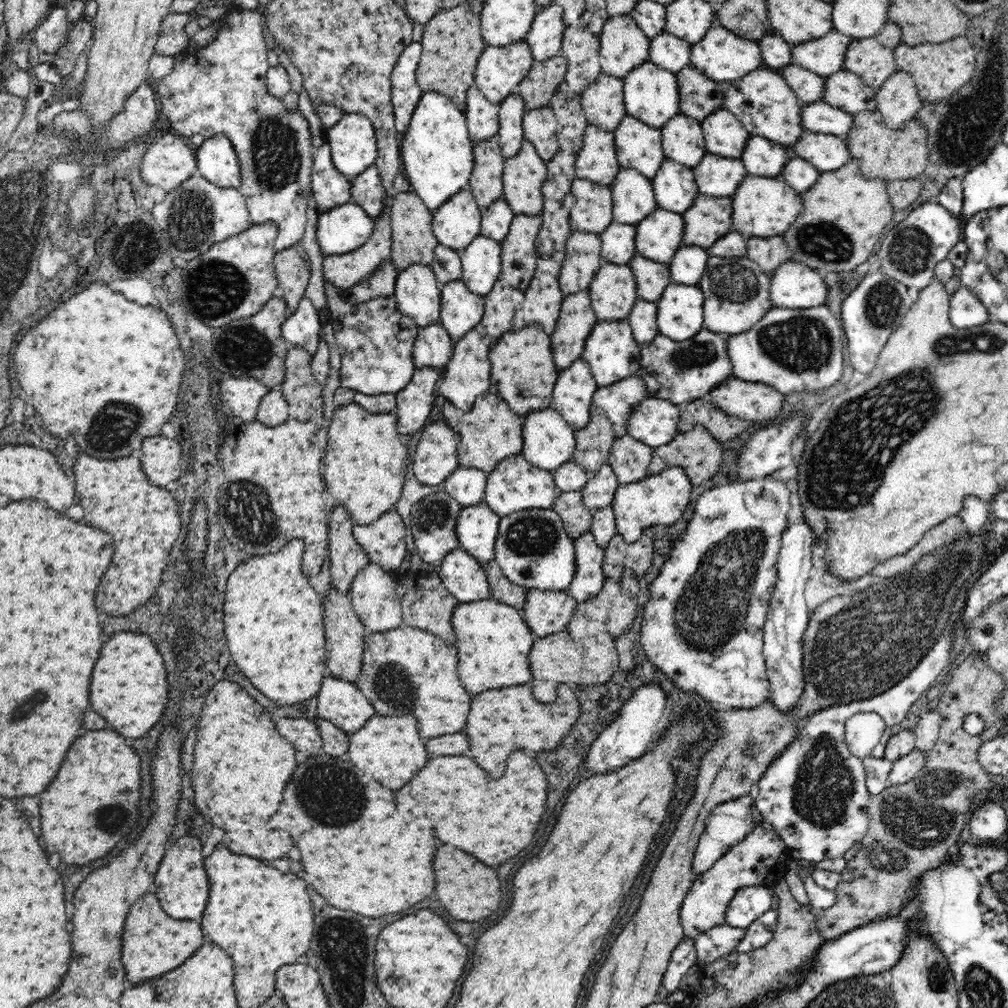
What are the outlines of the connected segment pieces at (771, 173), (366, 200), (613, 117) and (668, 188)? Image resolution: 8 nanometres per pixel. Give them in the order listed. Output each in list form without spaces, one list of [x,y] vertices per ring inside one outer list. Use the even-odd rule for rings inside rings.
[[[750,137],[742,155],[748,174],[764,178],[781,178],[791,151],[764,137]]]
[[[374,164],[352,178],[351,202],[360,205],[370,216],[378,218],[387,207],[386,189],[378,167]]]
[[[600,73],[596,82],[581,95],[582,108],[589,124],[613,133],[627,115],[623,94],[624,80]]]
[[[666,159],[651,180],[660,209],[683,215],[700,194],[692,168]]]

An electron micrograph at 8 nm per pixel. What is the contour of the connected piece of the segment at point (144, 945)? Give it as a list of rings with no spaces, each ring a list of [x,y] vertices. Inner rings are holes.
[[[156,893],[143,894],[132,907],[124,925],[121,959],[127,972],[127,984],[154,978],[182,966],[202,944],[204,934],[200,922],[176,920],[164,913]]]

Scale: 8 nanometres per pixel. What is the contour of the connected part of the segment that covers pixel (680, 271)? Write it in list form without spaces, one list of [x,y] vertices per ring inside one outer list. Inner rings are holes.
[[[682,244],[669,264],[671,279],[676,283],[688,286],[699,285],[709,256],[705,248]]]

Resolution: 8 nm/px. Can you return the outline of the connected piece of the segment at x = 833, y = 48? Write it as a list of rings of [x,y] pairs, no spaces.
[[[834,29],[822,38],[793,45],[792,64],[811,70],[827,79],[844,69],[846,53],[852,40],[852,37]]]

